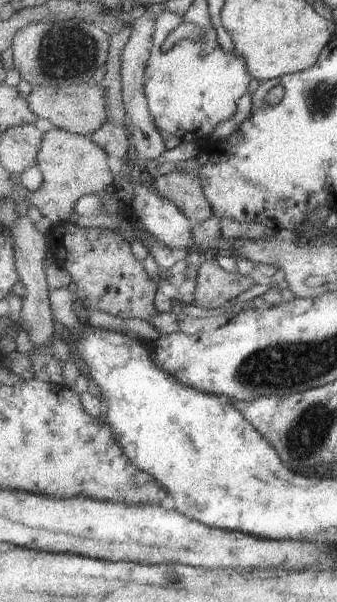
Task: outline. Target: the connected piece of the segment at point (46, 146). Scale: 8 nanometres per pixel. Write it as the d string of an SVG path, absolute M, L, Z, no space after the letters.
M56 127L44 132L36 166L43 174L43 182L30 196L30 203L47 216L53 225L70 222L68 217L75 213L82 196L103 194L114 181L108 153L99 143L85 134Z

